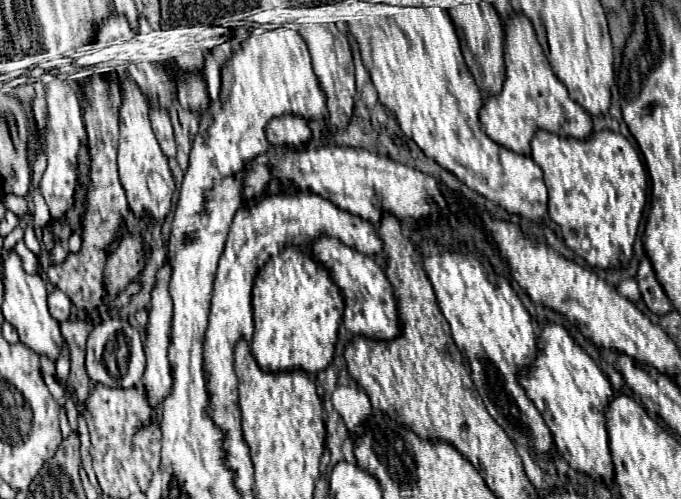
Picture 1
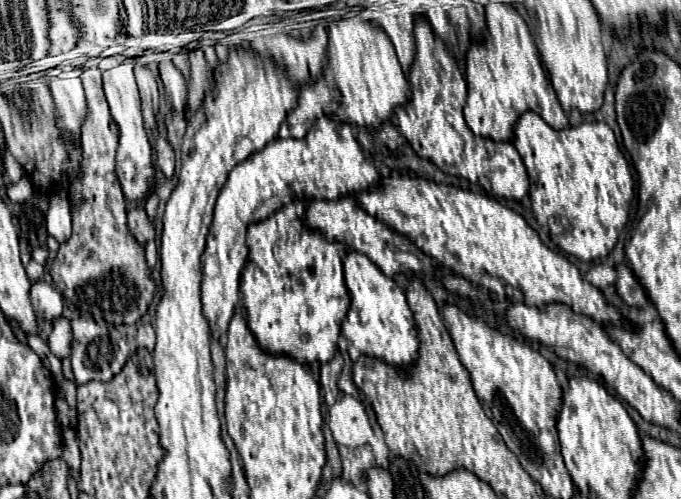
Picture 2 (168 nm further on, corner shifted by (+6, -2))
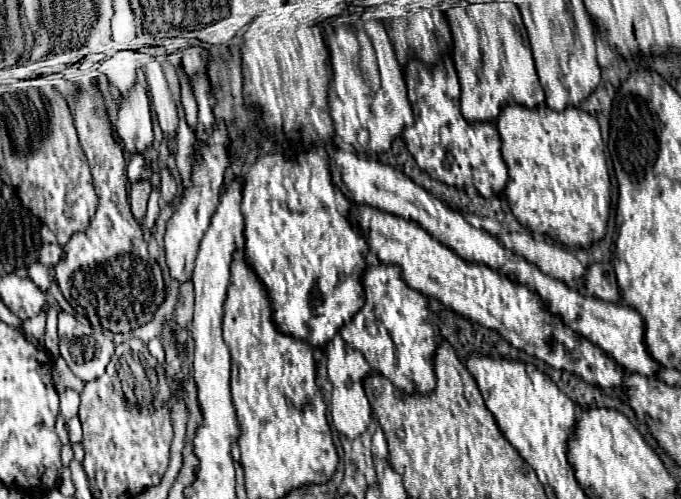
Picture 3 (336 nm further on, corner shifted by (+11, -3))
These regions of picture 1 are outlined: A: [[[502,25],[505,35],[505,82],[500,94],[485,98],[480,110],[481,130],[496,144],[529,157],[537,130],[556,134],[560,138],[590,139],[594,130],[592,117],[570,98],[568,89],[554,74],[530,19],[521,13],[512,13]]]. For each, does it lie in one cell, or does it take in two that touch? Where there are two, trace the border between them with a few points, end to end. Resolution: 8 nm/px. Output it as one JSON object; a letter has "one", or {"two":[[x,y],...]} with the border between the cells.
{"A":"one"}

